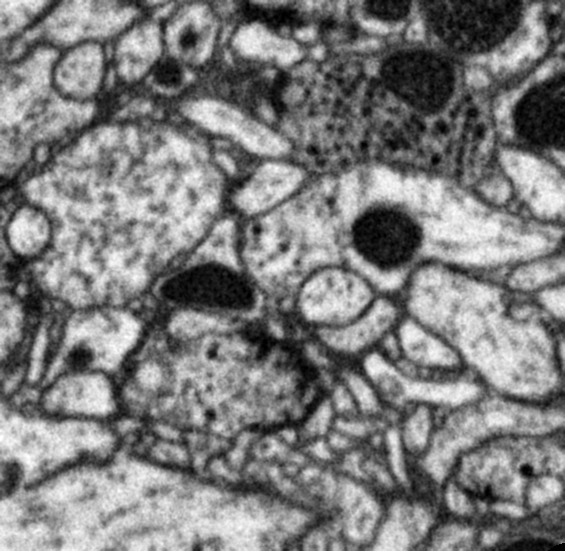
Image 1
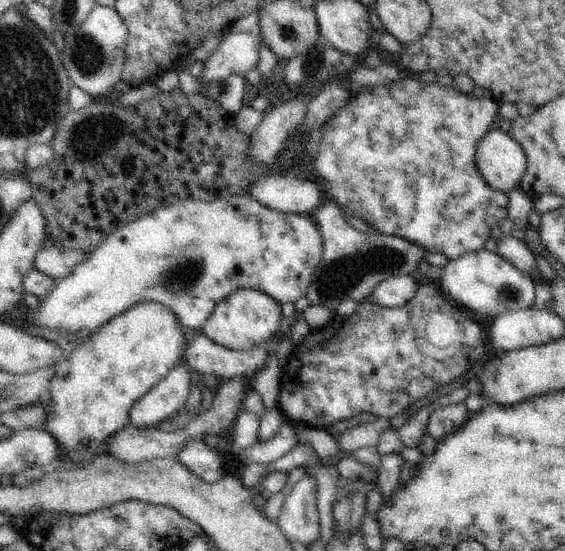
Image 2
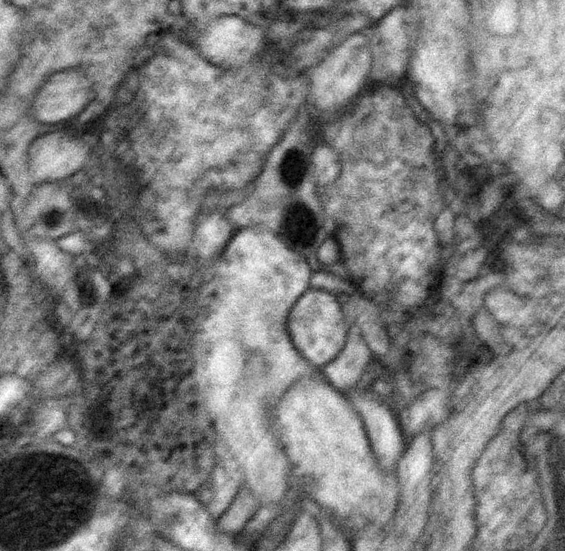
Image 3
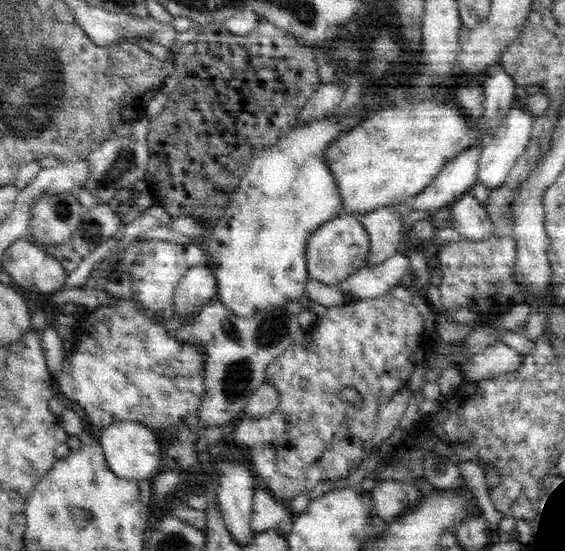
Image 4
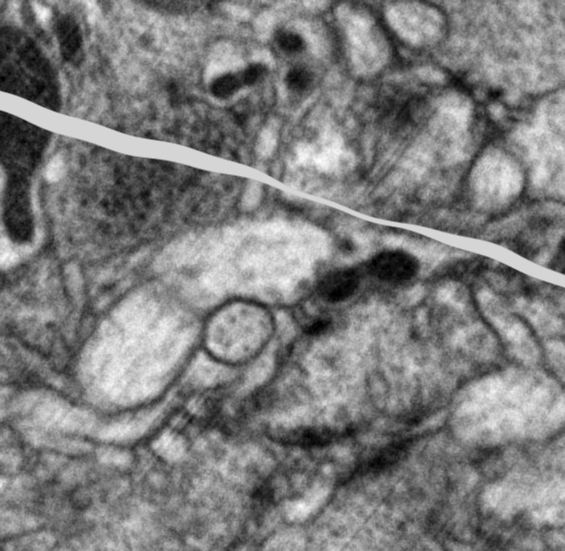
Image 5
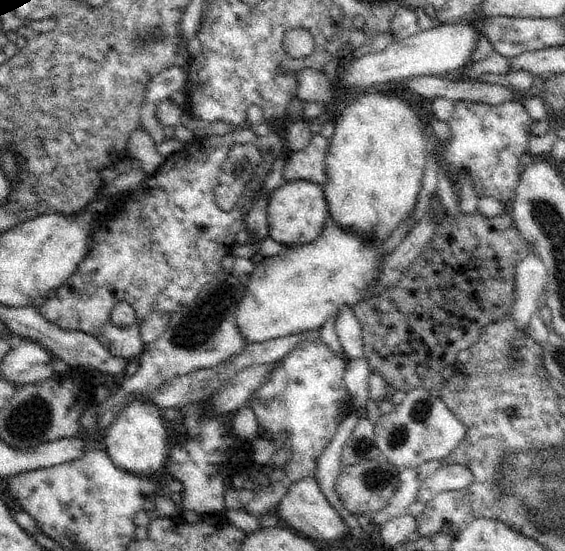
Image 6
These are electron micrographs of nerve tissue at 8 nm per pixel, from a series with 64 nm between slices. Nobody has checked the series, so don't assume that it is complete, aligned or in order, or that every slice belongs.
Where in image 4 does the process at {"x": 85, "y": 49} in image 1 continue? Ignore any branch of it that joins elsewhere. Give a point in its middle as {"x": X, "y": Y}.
{"x": 6, "y": 317}

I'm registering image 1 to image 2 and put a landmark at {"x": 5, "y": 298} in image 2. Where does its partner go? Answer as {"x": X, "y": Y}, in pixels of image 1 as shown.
{"x": 551, "y": 215}

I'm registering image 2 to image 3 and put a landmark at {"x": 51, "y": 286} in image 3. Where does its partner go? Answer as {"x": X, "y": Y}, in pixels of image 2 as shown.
{"x": 220, "y": 52}

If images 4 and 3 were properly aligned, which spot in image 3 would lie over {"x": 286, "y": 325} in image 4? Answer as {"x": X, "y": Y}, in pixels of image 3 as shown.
{"x": 311, "y": 236}

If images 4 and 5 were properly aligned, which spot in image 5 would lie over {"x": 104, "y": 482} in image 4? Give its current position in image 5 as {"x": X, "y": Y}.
{"x": 538, "y": 150}

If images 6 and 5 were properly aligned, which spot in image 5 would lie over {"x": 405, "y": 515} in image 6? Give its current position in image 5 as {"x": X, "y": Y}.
{"x": 287, "y": 3}

